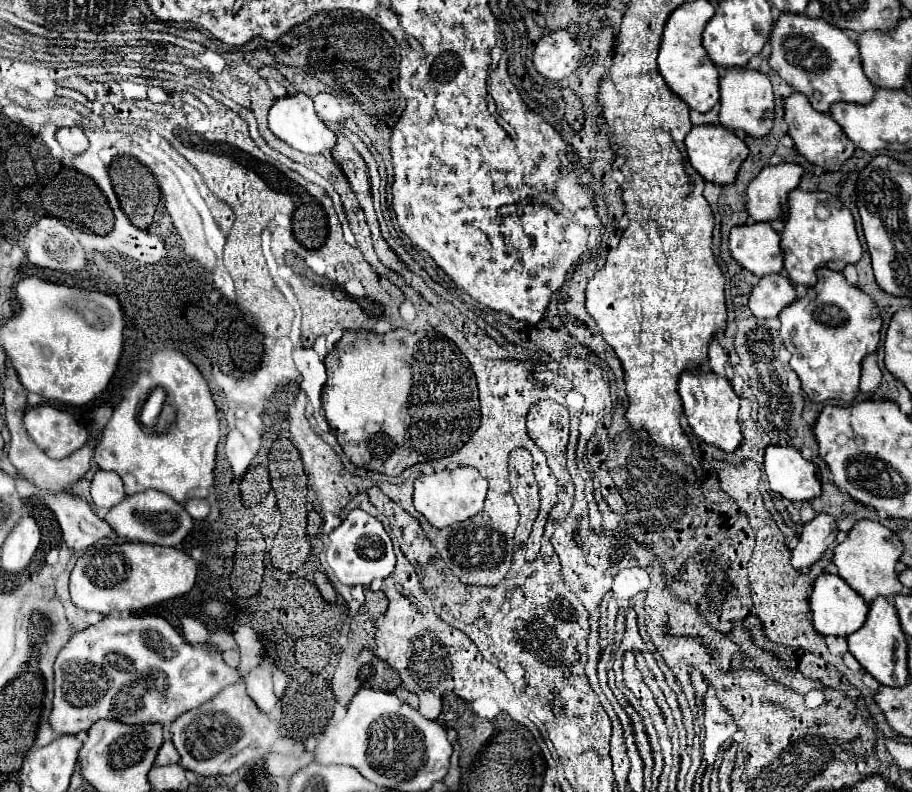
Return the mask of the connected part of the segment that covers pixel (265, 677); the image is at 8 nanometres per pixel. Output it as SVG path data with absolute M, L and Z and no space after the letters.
M266 649L264 657L266 657L266 661L260 663L258 669L248 675L246 685L248 685L250 697L256 701L256 705L264 713L270 713L276 707L276 695L272 691L272 673L276 669L276 659L272 653L268 653L268 649Z

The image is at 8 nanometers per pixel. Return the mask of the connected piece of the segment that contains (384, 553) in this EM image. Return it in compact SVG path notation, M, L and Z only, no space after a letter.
M352 509L348 517L330 533L330 545L326 551L326 561L334 569L336 577L346 585L368 587L374 579L384 581L396 567L396 555L392 539L382 527L382 523L362 509Z

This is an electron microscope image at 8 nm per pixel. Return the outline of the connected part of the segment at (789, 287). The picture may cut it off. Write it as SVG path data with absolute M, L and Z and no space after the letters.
M766 275L752 289L748 307L758 319L778 317L778 313L796 299L794 293L794 285L786 275Z

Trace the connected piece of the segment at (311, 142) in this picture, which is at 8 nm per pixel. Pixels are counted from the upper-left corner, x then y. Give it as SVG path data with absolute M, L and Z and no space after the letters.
M294 93L294 95L286 95L286 97L276 99L270 107L268 123L270 123L270 131L276 137L280 137L290 147L294 147L302 153L314 153L316 155L316 153L328 151L336 143L334 133L318 119L318 115L314 111L314 105L312 105L312 99L304 93Z

